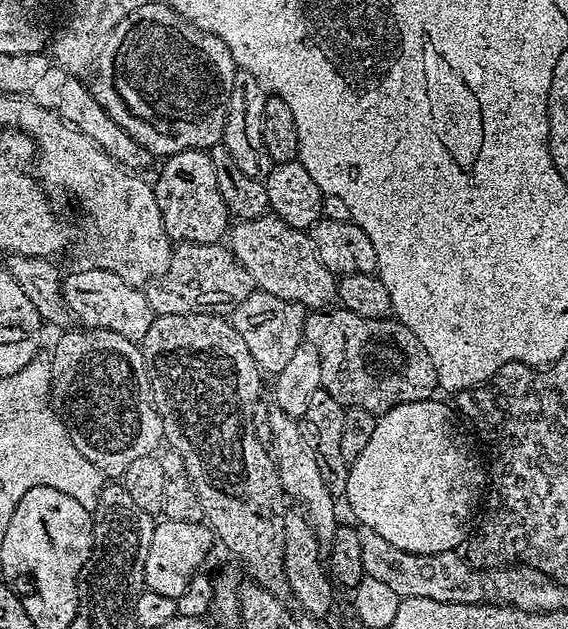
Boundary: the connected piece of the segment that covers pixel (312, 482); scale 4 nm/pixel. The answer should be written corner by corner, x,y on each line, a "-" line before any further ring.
274,408
269,411
272,416
272,438
269,449
278,475
282,481
282,489
291,499
299,502
301,513
306,515
316,532
319,547
328,548
332,544
332,536
340,525
340,518
334,511
335,495
328,492
328,484
324,484
324,476
320,476
320,467
316,464
316,456
312,456
312,448
308,448
308,440
304,440
299,419
290,418
283,410

